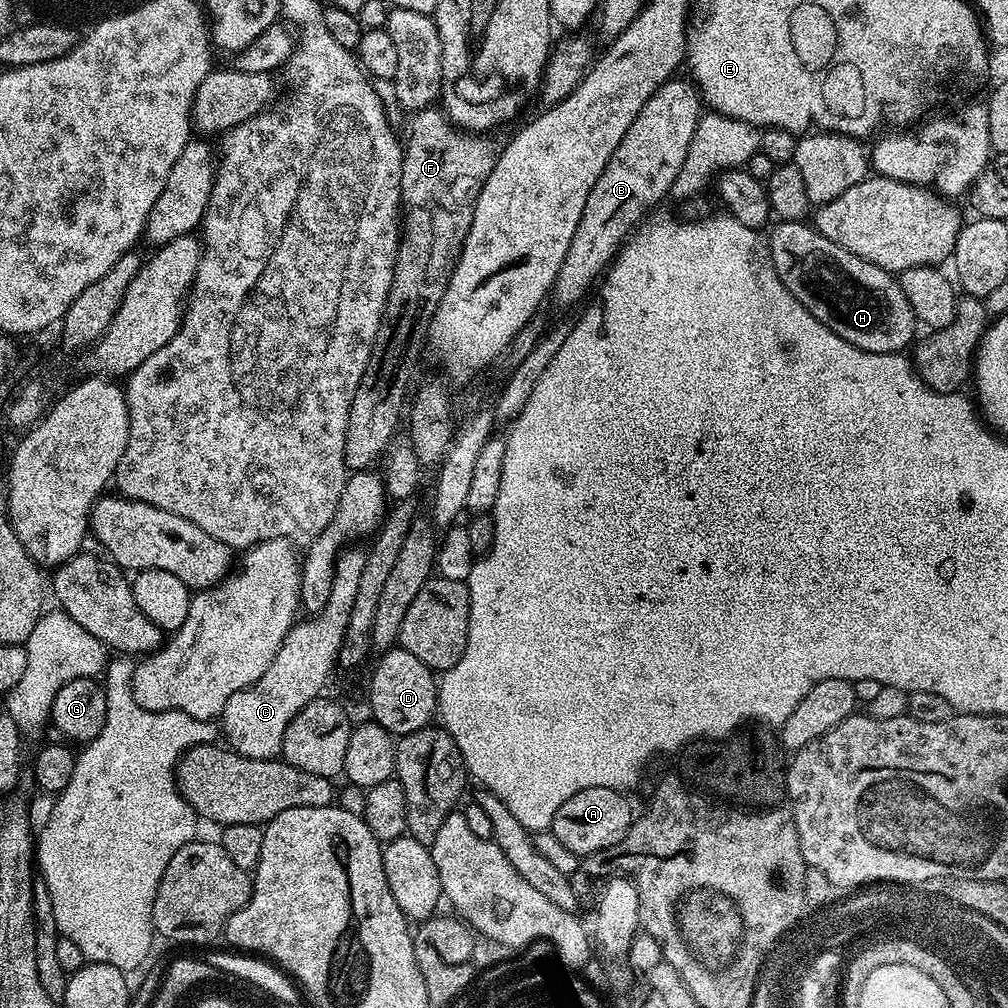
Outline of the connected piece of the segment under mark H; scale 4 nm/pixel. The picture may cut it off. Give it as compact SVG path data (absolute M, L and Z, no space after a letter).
M782 220L775 225L777 228L773 230L772 236L767 237L768 254L770 263L774 266L776 277L782 278L784 289L790 290L793 301L802 306L806 306L807 312L814 314L814 318L818 318L818 322L822 322L830 330L834 330L834 334L838 334L838 338L846 338L846 342L850 342L854 346L858 346L867 352L898 352L903 353L904 347L908 343L913 343L912 335L918 329L918 321L914 310L910 306L910 302L906 302L906 294L902 294L902 286L899 279L893 273L882 270L874 262L866 262L866 258L858 258L858 254L850 254L850 250L846 250L842 246L838 246L834 242L830 242L830 238L822 235L816 227L804 220Z

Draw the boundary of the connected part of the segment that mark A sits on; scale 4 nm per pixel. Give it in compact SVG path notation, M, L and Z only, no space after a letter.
M583 788L574 794L574 798L566 798L562 806L558 806L558 814L554 814L554 822L550 831L566 850L575 856L585 857L598 850L606 850L614 846L630 830L634 819L634 811L628 805L628 800L623 791L615 788Z

